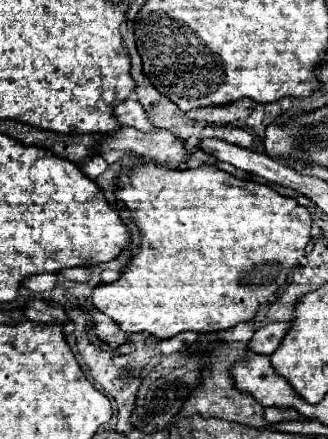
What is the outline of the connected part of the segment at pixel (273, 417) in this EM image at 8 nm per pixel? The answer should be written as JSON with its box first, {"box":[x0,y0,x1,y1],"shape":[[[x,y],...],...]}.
{"box":[265,407,305,423],"shape":[[[265,407],[265,417],[271,423],[281,423],[281,421],[305,421],[305,417],[299,417],[295,409],[281,409],[281,407]]]}

